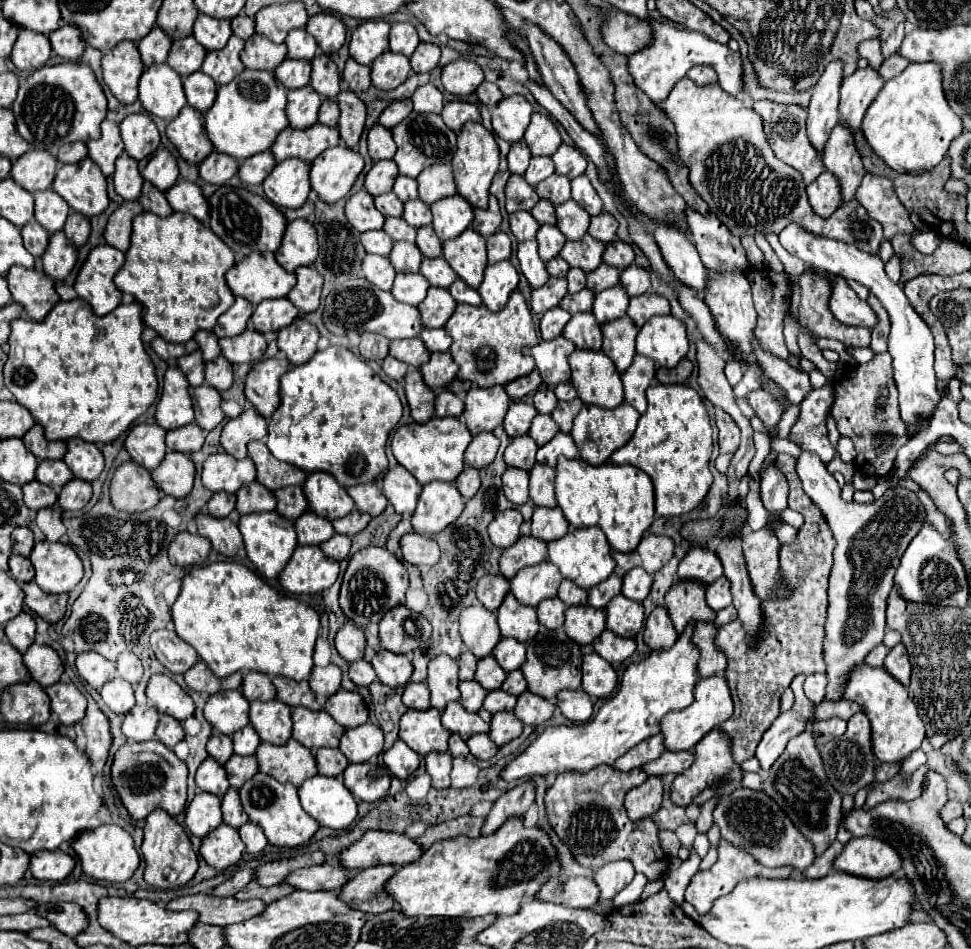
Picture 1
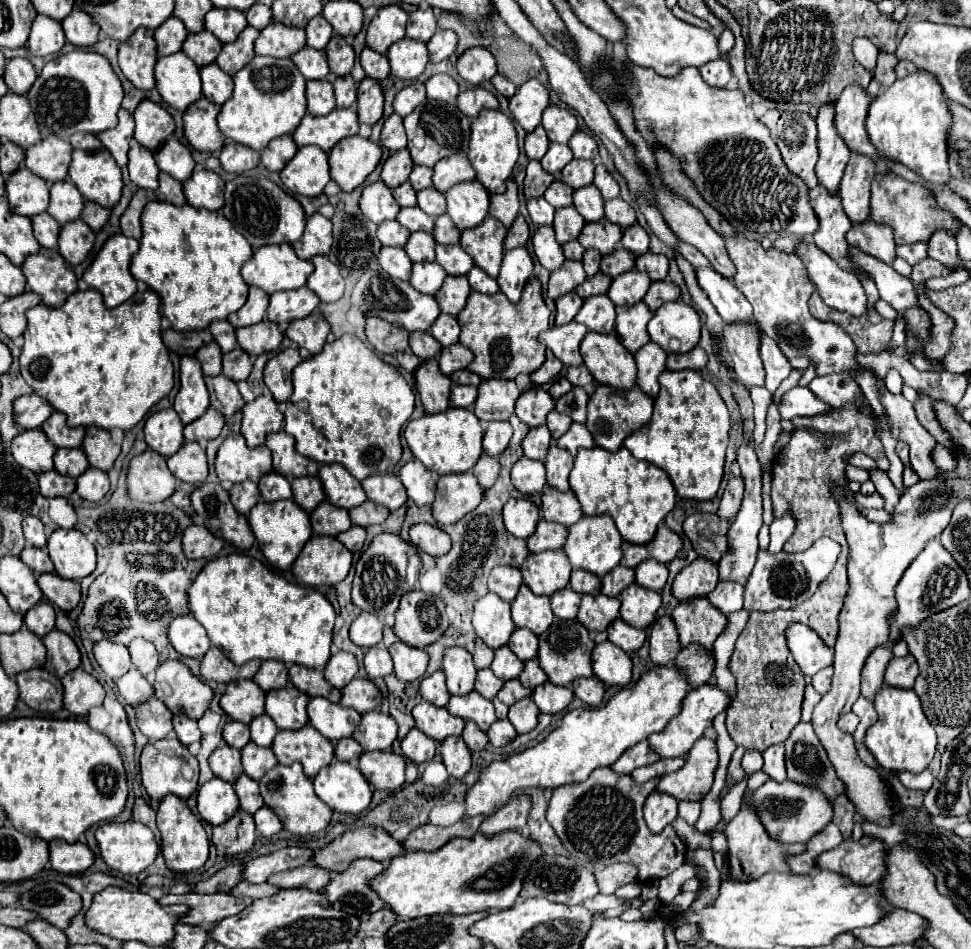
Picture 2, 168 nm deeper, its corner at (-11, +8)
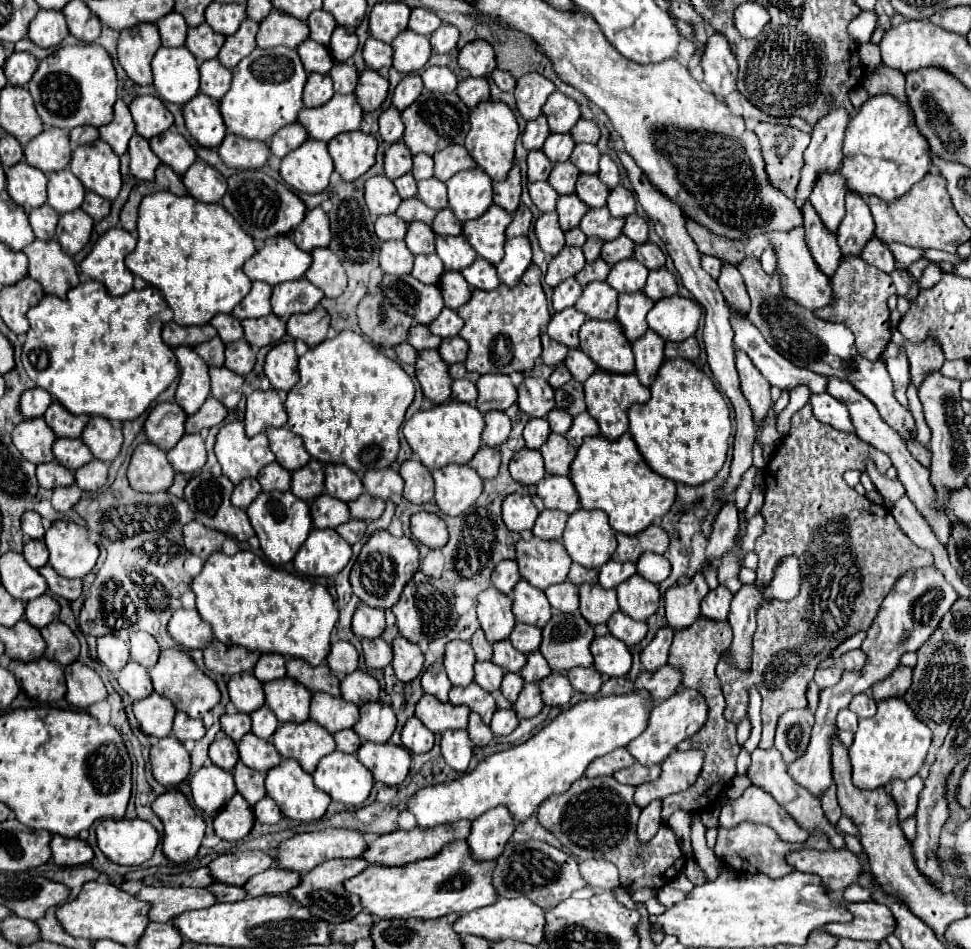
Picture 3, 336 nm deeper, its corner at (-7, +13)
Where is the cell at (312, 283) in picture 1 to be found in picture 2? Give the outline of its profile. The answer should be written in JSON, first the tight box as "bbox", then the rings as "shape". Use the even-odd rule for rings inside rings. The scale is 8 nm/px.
{"bbox":[306,256,344,302],"shape":[[[314,256],[312,262],[316,270],[308,276],[306,286],[316,292],[322,302],[340,300],[344,294],[344,278],[340,274],[340,268],[326,256]]]}

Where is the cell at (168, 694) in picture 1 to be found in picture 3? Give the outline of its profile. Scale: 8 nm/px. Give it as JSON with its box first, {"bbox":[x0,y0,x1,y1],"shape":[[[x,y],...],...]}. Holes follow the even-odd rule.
{"bbox":[150,649,220,719],"shape":[[[178,649],[162,651],[158,663],[150,669],[150,677],[154,683],[154,691],[158,695],[168,697],[176,709],[186,711],[194,719],[202,719],[204,713],[210,711],[220,701],[220,691],[216,683],[208,675],[204,675],[184,651],[178,651]]]}

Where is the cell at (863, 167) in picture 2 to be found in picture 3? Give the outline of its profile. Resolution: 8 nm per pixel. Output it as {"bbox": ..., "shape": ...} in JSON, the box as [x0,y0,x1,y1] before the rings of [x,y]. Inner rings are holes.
{"bbox":[838,193,874,255],"shape":[[[846,193],[846,213],[838,227],[838,245],[842,255],[858,255],[864,243],[874,235],[874,219],[862,195]]]}

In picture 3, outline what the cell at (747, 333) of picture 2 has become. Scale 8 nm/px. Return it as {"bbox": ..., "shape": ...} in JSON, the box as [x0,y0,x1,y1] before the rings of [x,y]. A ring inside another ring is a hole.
{"bbox":[736,349,772,425],"shape":[[[736,349],[736,369],[740,375],[742,393],[748,399],[752,413],[756,417],[756,425],[764,425],[768,411],[772,407],[770,385],[768,381],[764,381],[764,375],[752,365],[752,359],[742,349]]]}

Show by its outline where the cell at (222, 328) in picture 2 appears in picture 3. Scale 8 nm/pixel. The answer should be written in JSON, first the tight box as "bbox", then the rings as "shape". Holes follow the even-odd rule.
{"bbox":[210,313,244,345],"shape":[[[220,313],[220,315],[212,317],[210,325],[212,325],[212,327],[216,327],[218,337],[222,339],[222,343],[224,343],[224,345],[234,343],[234,341],[238,341],[238,339],[242,339],[242,337],[244,337],[240,321],[238,321],[236,317],[232,317],[232,315],[224,315],[224,313]]]}

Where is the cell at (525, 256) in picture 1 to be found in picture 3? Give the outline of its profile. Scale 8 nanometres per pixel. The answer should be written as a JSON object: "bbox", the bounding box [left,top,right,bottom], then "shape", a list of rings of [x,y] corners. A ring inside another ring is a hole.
{"bbox":[534,211,564,257],"shape":[[[556,211],[552,213],[542,213],[534,225],[534,233],[538,237],[538,243],[540,243],[540,249],[548,255],[548,257],[554,257],[562,251],[564,247],[564,231],[560,231],[560,225],[558,225],[558,217],[556,217]]]}

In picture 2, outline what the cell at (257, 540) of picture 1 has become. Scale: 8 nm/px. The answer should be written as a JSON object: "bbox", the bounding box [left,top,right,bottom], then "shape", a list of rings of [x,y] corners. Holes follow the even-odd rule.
{"bbox":[248,498,312,570],"shape":[[[292,498],[290,500],[278,500],[278,502],[258,502],[250,514],[248,514],[250,528],[260,544],[260,550],[268,564],[278,570],[290,570],[294,560],[298,558],[300,550],[312,536],[310,526],[310,514],[302,510]]]}

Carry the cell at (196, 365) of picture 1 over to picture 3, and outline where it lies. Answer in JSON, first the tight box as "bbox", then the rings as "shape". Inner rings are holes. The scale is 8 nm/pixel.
{"bbox":[194,337,224,367],"shape":[[[214,337],[212,341],[200,343],[194,349],[206,361],[206,365],[216,365],[216,367],[224,365],[224,343],[220,341],[220,337]]]}

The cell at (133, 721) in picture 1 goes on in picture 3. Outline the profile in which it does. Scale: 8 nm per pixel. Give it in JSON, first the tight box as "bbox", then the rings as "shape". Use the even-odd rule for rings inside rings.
{"bbox":[134,693,174,737],"shape":[[[152,693],[140,701],[134,701],[134,715],[140,723],[140,729],[152,737],[166,737],[172,731],[174,705],[170,699]]]}

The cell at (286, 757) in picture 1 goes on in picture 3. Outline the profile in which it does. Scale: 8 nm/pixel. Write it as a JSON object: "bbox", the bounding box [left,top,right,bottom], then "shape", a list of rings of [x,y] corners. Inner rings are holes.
{"bbox":[272,721,336,773],"shape":[[[314,721],[282,723],[272,735],[272,743],[286,759],[300,761],[306,773],[314,773],[318,761],[336,749],[334,737]]]}

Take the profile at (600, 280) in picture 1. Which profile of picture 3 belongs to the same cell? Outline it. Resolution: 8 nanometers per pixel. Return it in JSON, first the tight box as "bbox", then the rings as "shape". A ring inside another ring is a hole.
{"bbox":[602,235,634,265],"shape":[[[624,235],[604,243],[604,247],[602,247],[602,259],[608,265],[616,265],[618,261],[630,259],[632,253],[634,253],[634,243],[628,237],[624,237]]]}

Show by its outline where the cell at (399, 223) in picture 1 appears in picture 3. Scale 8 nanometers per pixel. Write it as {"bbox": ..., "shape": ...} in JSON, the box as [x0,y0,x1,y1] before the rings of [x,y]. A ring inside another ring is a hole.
{"bbox":[396,197,436,223],"shape":[[[418,197],[414,199],[406,199],[400,203],[396,215],[400,219],[404,219],[406,223],[412,223],[412,221],[422,221],[422,223],[432,223],[432,219],[436,217],[436,211],[430,209],[428,205],[424,205]]]}

